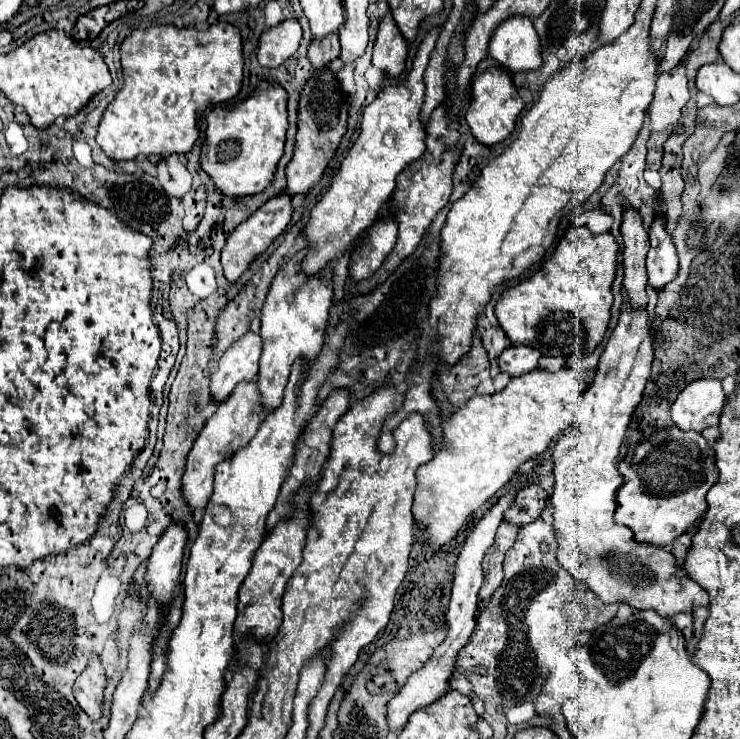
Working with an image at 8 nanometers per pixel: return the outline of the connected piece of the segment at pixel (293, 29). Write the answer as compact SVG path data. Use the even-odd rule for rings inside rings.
M285 20L273 28L267 28L259 38L257 60L263 68L277 68L291 58L301 42L301 26L297 20Z

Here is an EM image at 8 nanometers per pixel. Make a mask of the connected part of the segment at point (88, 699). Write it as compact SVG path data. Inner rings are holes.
M91 654L85 672L77 678L73 686L75 700L89 718L101 718L101 702L105 686L107 686L107 676L103 672L101 660L97 654Z

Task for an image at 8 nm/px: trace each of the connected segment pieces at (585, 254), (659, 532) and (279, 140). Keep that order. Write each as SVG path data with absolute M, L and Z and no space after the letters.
M571 225L553 256L543 262L529 280L503 292L495 306L495 314L509 340L517 344L501 352L499 368L503 372L509 376L527 374L537 368L541 354L573 356L591 354L595 350L611 320L611 284L617 272L617 252L619 246L609 232L593 234L587 226Z
M669 426L669 428L657 430L651 438L653 440L643 440L631 446L627 452L627 458L619 464L619 472L623 474L625 482L621 490L617 492L615 520L619 524L629 526L637 542L651 542L665 548L677 536L685 534L689 526L693 526L707 510L705 494L717 482L717 466L715 466L713 448L707 444L707 440L699 432L693 432L693 430L685 432L677 426Z
M263 82L253 98L233 110L213 108L207 114L207 136L201 150L201 168L225 196L243 198L265 190L283 156L287 132L287 92L277 82Z

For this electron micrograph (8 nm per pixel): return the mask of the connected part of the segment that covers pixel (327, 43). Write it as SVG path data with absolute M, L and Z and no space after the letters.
M337 32L325 36L325 38L313 38L313 42L309 44L309 60L313 64L313 68L321 68L325 64L329 64L331 60L335 60L339 56L341 48L339 48L339 38Z

